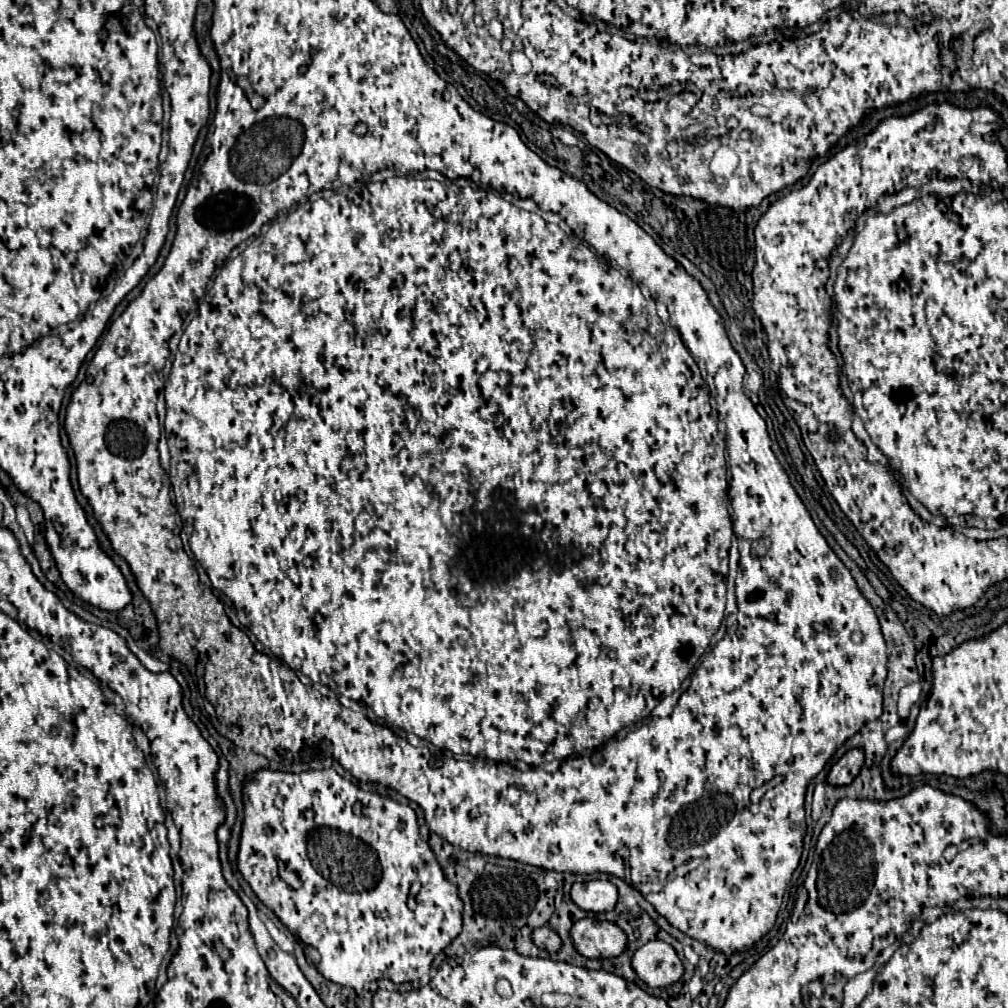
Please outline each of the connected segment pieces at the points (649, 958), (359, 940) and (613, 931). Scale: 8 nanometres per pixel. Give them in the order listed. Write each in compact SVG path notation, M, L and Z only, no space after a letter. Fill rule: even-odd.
M649 941L633 955L633 969L649 987L667 987L681 979L681 959L665 941Z
M259 769L257 773L253 773L245 779L243 797L245 797L243 827L241 827L239 853L237 853L239 871L243 873L245 881L251 885L255 895L261 899L261 903L265 907L269 907L279 917L279 921L295 935L295 939L301 945L315 947L315 951L319 951L321 959L319 959L317 971L325 979L329 979L337 985L343 985L343 987L351 987L351 989L363 989L367 983L373 983L373 981L379 981L379 979L391 979L397 985L405 983L405 981L417 981L417 979L421 979L423 975L429 973L433 959L449 943L453 943L453 939L461 933L461 897L457 895L457 885L449 883L449 879L445 879L445 873L441 871L441 865L437 863L437 857L433 855L429 843L425 839L421 839L417 815L409 805L401 805L401 803L393 801L391 797L385 797L385 795L379 795L379 793L373 793L373 791L363 791L357 785L353 785L349 779L343 779L335 769L303 771L303 773ZM279 861L283 861L287 865L287 869L297 873L297 877L301 879L301 887L297 891L291 885L287 885L285 881L281 881L281 877L277 873L277 863ZM415 881L421 881L421 891L419 891L419 903L417 903L415 911L411 911L407 907L407 899L409 899L409 889Z
M585 917L577 921L571 929L575 949L589 959L597 957L617 957L627 947L627 935L615 923L605 919Z

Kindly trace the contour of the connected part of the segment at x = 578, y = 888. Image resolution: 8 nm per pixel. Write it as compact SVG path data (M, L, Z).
M593 879L587 883L575 883L571 889L571 899L577 907L593 913L613 911L617 903L617 887L611 881Z

